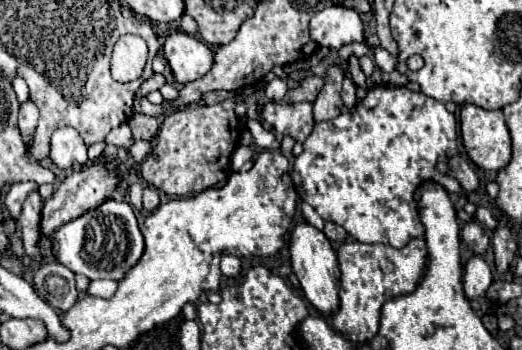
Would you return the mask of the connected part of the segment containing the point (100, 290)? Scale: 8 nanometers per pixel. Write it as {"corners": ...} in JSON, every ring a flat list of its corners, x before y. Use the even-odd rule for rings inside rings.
{"corners":[[92,280,88,294,100,296,100,298,112,298,116,292,116,282,114,280]]}

